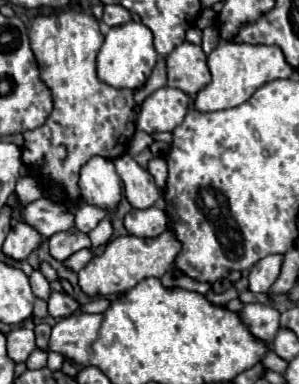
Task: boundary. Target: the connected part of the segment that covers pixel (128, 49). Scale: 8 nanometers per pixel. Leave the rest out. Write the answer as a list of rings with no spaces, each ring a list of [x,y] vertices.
[[[126,22],[112,26],[104,36],[104,44],[98,52],[98,78],[112,88],[138,90],[150,78],[150,72],[158,60],[152,46],[152,32],[142,22]]]

